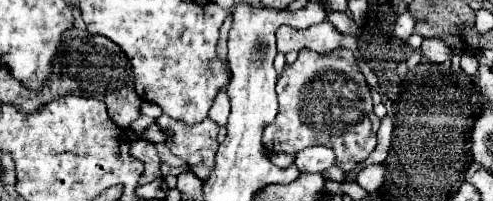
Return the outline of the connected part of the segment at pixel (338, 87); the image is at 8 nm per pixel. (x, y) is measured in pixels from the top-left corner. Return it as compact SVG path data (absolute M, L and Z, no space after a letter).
M340 48L338 52L330 52L330 54L302 50L298 54L298 60L286 66L282 76L278 78L276 94L278 94L280 110L278 110L276 120L264 130L262 144L266 150L296 154L308 146L320 146L320 144L330 146L336 150L336 164L344 172L350 172L356 168L358 162L366 160L370 152L376 148L376 132L380 128L380 118L372 112L374 104L372 104L370 88L360 72L358 60L352 50Z

